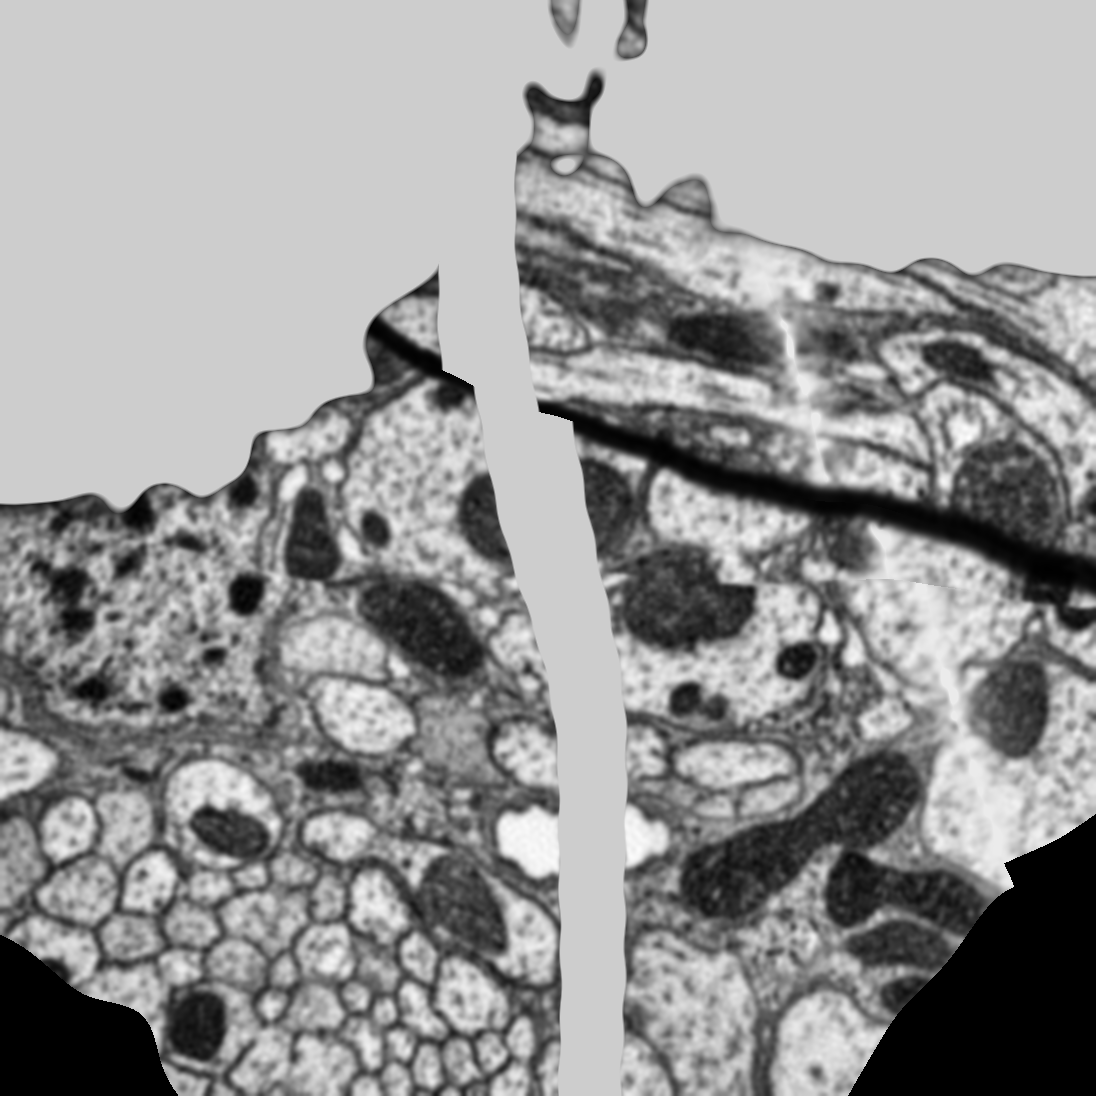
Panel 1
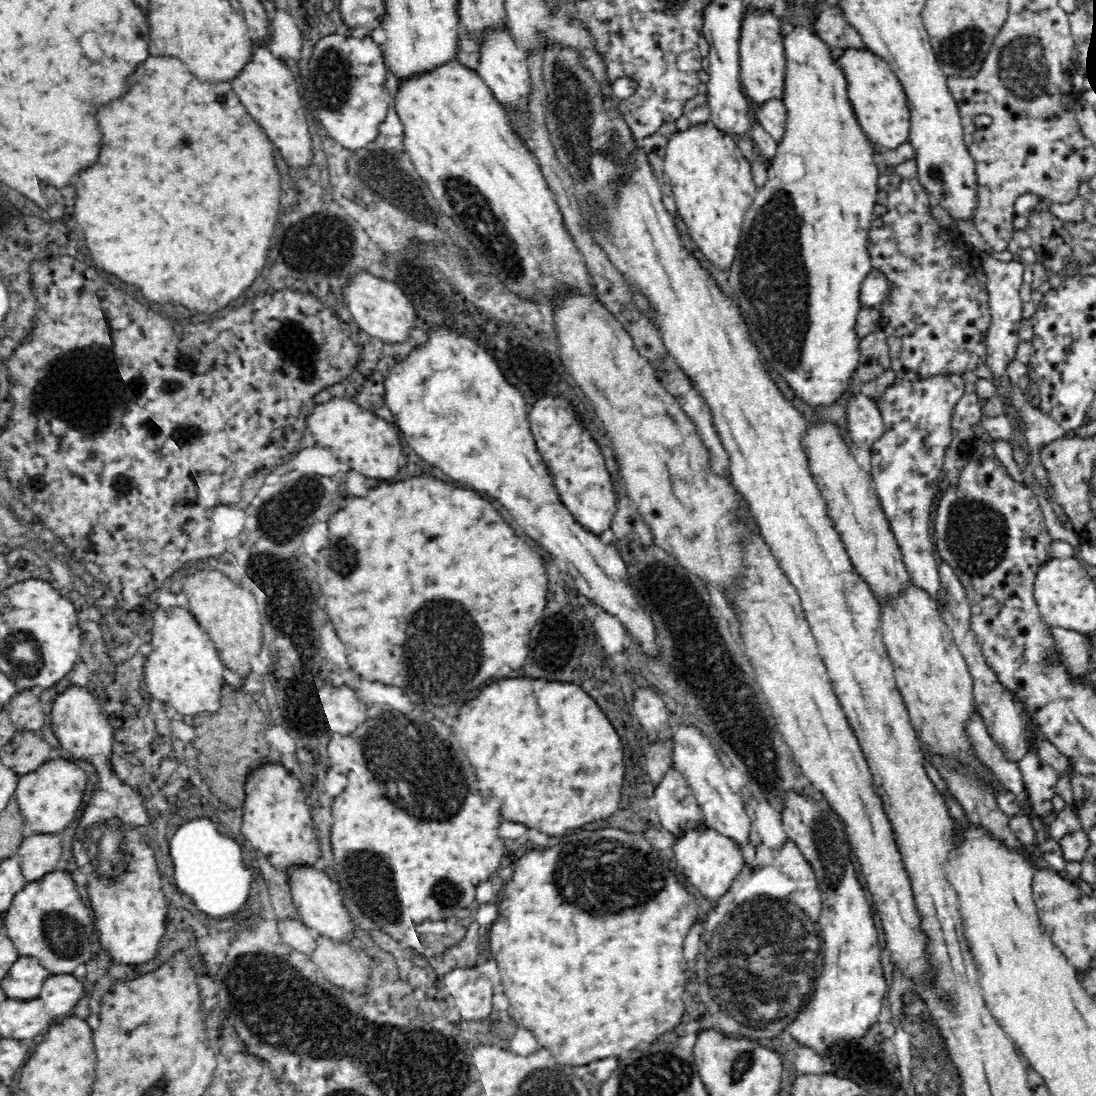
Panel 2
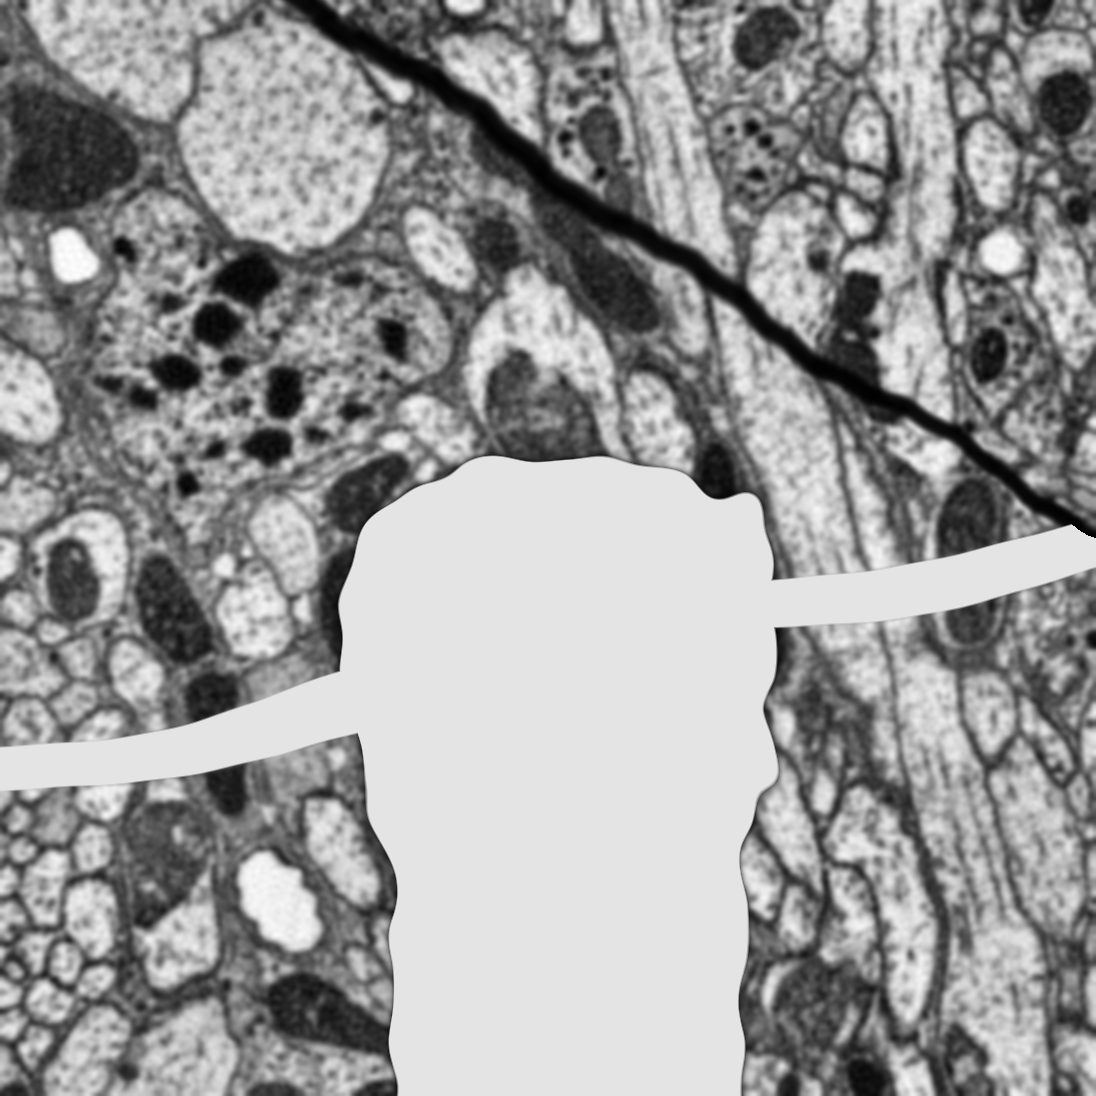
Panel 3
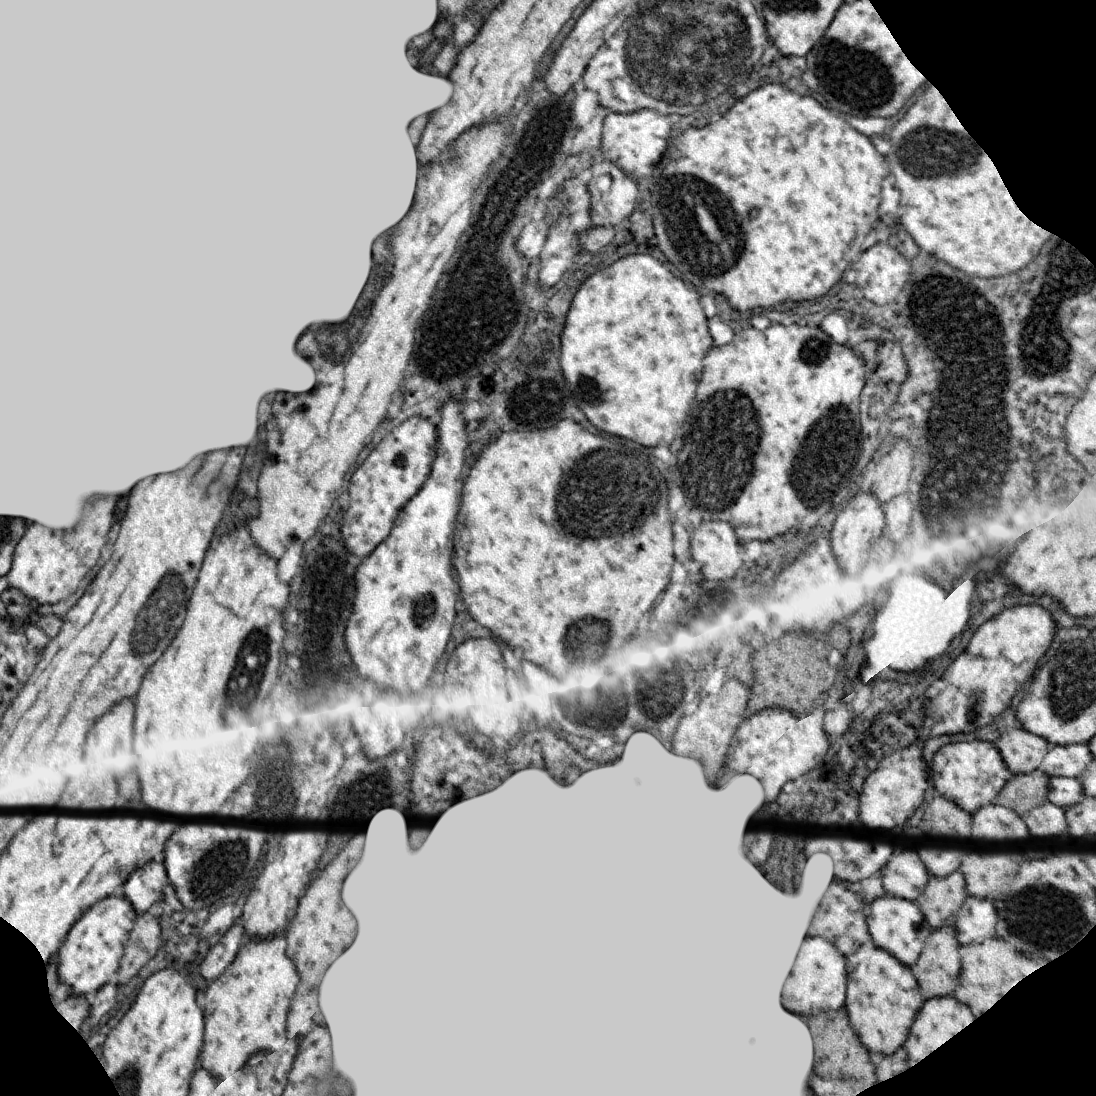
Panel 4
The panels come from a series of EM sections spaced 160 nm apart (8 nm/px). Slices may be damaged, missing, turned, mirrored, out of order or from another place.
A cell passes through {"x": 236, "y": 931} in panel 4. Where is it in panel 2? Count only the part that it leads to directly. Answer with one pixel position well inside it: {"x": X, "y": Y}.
{"x": 254, "y": 11}

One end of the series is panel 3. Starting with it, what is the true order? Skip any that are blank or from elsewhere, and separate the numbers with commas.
3, 1, 2, 4

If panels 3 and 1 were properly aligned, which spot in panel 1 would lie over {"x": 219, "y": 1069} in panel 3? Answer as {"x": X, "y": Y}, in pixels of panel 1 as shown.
{"x": 733, "y": 989}

